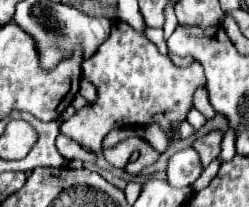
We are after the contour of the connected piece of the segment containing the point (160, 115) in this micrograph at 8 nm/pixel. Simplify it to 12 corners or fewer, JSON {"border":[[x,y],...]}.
{"border":[[117,18],[83,78],[99,98],[59,132],[92,152],[115,126],[175,140],[195,88],[185,68]]}

